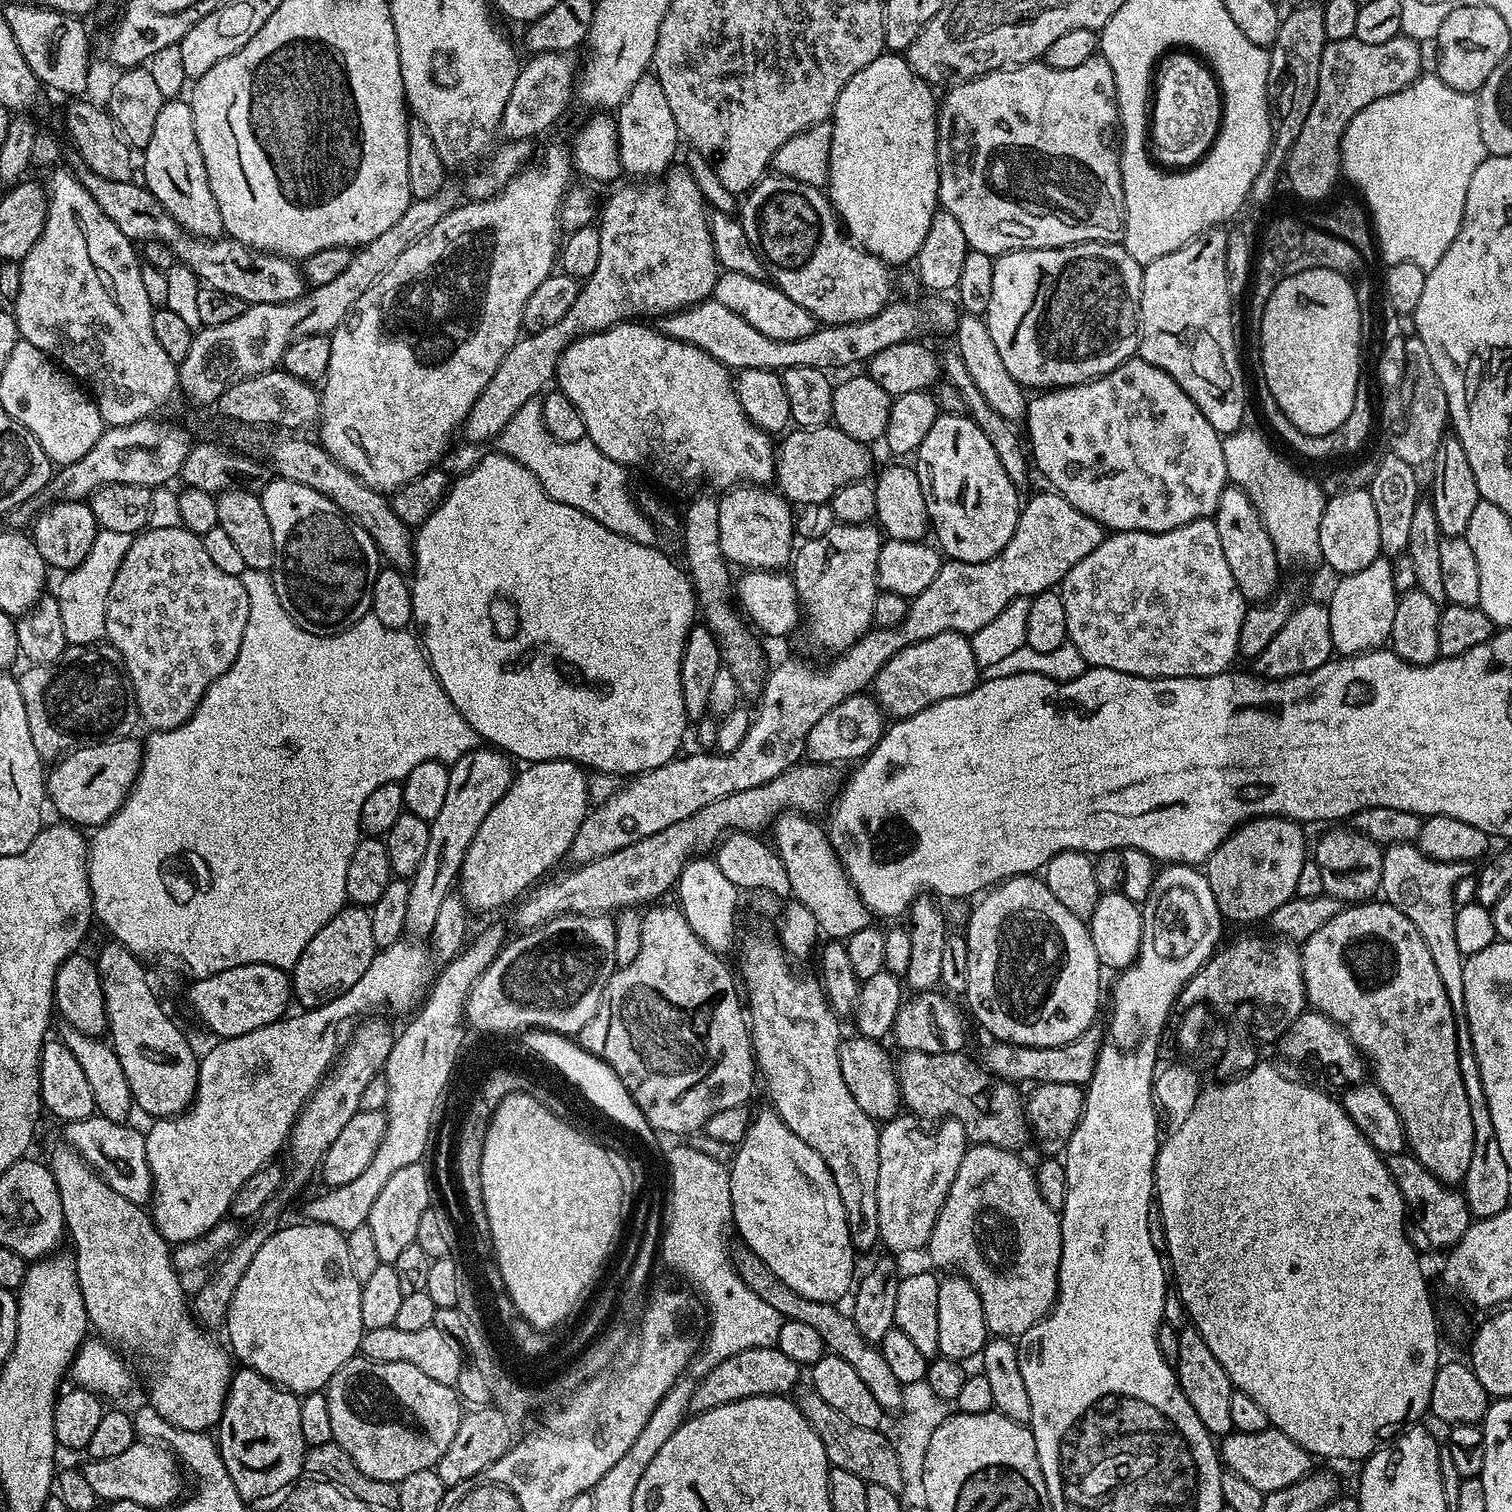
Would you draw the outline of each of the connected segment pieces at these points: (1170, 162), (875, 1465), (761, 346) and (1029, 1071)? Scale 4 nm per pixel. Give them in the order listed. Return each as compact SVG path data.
M1168 44L1161 47L1160 52L1154 56L1154 64L1158 66L1156 74L1148 76L1148 89L1145 89L1145 99L1147 101L1146 110L1142 113L1142 119L1144 121L1144 133L1142 134L1139 146L1144 148L1145 160L1148 160L1149 166L1154 166L1164 174L1172 174L1177 171L1193 171L1198 167L1201 167L1207 162L1208 157L1212 155L1215 143L1218 142L1219 134L1219 115L1218 108L1220 108L1220 76L1216 74L1216 64L1206 64L1204 60L1204 54L1202 50L1197 50L1196 45L1175 45Z
M807 1390L798 1396L798 1403L806 1422L814 1426L814 1434L822 1438L822 1446L828 1455L828 1462L832 1468L850 1470L850 1474L858 1474L867 1485L886 1486L886 1490L894 1490L897 1494L903 1488L902 1471L898 1464L898 1455L887 1435L880 1428L854 1426L850 1418L842 1418L830 1402L822 1402L815 1390Z
M924 294L921 300L895 300L885 304L884 309L878 314L862 322L826 324L817 327L816 331L806 338L797 340L766 338L766 334L754 330L750 322L738 318L734 310L722 306L722 302L714 298L695 304L693 308L669 312L659 321L658 328L670 338L706 350L706 354L722 362L729 370L742 368L783 370L794 366L810 366L825 370L848 368L851 364L863 365L871 360L874 354L878 354L878 350L886 350L886 346L894 346L904 340L924 338L927 332L955 333L958 308L951 299L948 301L948 298L940 294Z
M1096 1026L1087 1028L1082 1034L1078 1034L1078 1038L1074 1038L1074 1042L1066 1042L1062 1046L1035 1048L1021 1044L992 1042L992 1045L984 1052L982 1063L988 1071L1003 1080L1013 1082L1032 1080L1031 1082L1036 1084L1079 1084L1084 1086L1092 1076L1101 1043L1102 1032Z

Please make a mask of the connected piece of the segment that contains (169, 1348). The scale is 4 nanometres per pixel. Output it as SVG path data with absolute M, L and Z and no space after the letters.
M59 1146L60 1148L56 1148L53 1150L52 1153L49 1154L48 1157L46 1157L46 1163L48 1168L52 1171L52 1177L54 1178L54 1182L57 1183L57 1190L58 1194L61 1196L61 1204L62 1204L62 1214L64 1215L64 1227L66 1229L67 1235L70 1237L72 1235L72 1248L71 1251L74 1253L74 1259L76 1262L76 1273L78 1274L78 1286L82 1290L82 1302L86 1306L86 1314L88 1315L88 1323L91 1325L93 1329L96 1328L101 1337L103 1339L107 1340L109 1344L112 1345L113 1348L119 1350L121 1353L129 1354L128 1352L133 1352L134 1355L137 1356L138 1359L140 1359L140 1368L142 1371L145 1372L146 1375L148 1375L148 1400L147 1403L157 1412L159 1416L162 1418L166 1418L166 1422L170 1422L174 1427L176 1428L182 1428L186 1430L187 1432L208 1432L209 1430L215 1429L217 1425L220 1423L220 1419L222 1418L222 1414L224 1413L224 1403L226 1402L226 1398L228 1397L228 1391L230 1390L230 1382L232 1381L232 1373L234 1371L234 1360L233 1357L230 1355L229 1349L225 1347L223 1343L220 1344L216 1340L211 1340L210 1337L207 1336L209 1333L205 1331L203 1327L198 1323L193 1309L190 1307L190 1296L187 1296L186 1293L184 1293L184 1284L182 1281L181 1273L177 1272L176 1267L172 1265L172 1248L170 1247L168 1241L164 1240L162 1238L162 1234L160 1231L157 1230L156 1224L152 1221L151 1215L141 1205L135 1204L134 1202L130 1202L130 1198L122 1198L122 1194L117 1194L116 1191L110 1190L110 1186L106 1186L106 1182L103 1180L102 1177L100 1177L97 1172L89 1166L85 1160L78 1155L78 1153L75 1152L74 1149L69 1148L67 1146Z

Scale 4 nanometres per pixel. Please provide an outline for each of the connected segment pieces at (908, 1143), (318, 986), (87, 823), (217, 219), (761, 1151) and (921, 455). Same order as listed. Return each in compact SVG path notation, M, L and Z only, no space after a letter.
M900 1114L887 1121L880 1128L878 1142L878 1230L879 1243L885 1244L887 1251L916 1252L925 1247L934 1230L934 1222L940 1213L942 1202L954 1182L954 1174L958 1174L958 1166L968 1152L970 1141L962 1122L943 1119L935 1125L933 1132L927 1132L921 1121L911 1114Z
M346 906L302 950L298 962L290 970L292 994L295 1003L301 1009L317 1008L350 990L362 974L366 974L366 966L375 958L378 951L374 942L374 933L370 927L371 914L364 906Z
M132 736L100 740L73 748L63 759L51 765L46 776L46 796L51 807L52 804L56 807L60 815L57 817L84 830L99 828L123 806L128 791L138 778L143 757L141 741Z
M184 98L165 99L158 119L154 121L154 134L142 149L144 177L142 183L162 202L164 209L181 224L191 236L214 240L225 235L222 214L218 202L214 202L214 190L210 190L210 178L206 178L206 162L202 162L202 150L198 150L198 134L194 134L194 114L191 103Z
M768 1106L751 1117L746 1134L742 1142L735 1145L734 1152L736 1157L728 1168L731 1223L740 1231L742 1243L754 1250L754 1254L758 1254L758 1258L762 1258L762 1262L766 1262L766 1266L770 1266L770 1270L774 1270L774 1274L802 1298L831 1304L840 1302L844 1295L847 1297L854 1284L852 1271L858 1256L850 1242L846 1210L842 1210L842 1194L838 1194L838 1186L834 1186L826 1162L822 1162L820 1155L810 1150L810 1146L786 1127L779 1114Z
M940 414L916 447L914 459L939 551L948 560L962 562L986 562L998 555L1018 526L1022 496L1016 493L1017 485L1006 478L994 446L971 416Z

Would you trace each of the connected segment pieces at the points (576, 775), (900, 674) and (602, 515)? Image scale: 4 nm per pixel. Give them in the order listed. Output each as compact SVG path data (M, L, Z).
M537 760L521 768L506 794L482 818L482 826L478 826L478 834L466 850L458 892L469 909L492 912L519 900L548 874L543 872L567 857L574 834L590 811L589 777L581 765L572 760Z
M943 632L934 634L934 638L926 642L898 650L898 654L878 670L870 688L876 703L889 717L903 718L918 714L946 698L966 694L977 683L978 665L971 639L963 632Z
M540 400L526 402L522 410L518 410L510 422L500 431L494 441L495 447L503 456L513 456L554 498L554 502L562 502L566 506L574 506L574 510L582 510L582 514L590 514L602 526L614 530L614 534L622 534L639 544L655 545L658 528L648 519L646 513L637 504L637 497L628 493L629 473L618 462L606 458L598 446L590 439L578 442L558 442L546 430L542 422Z

